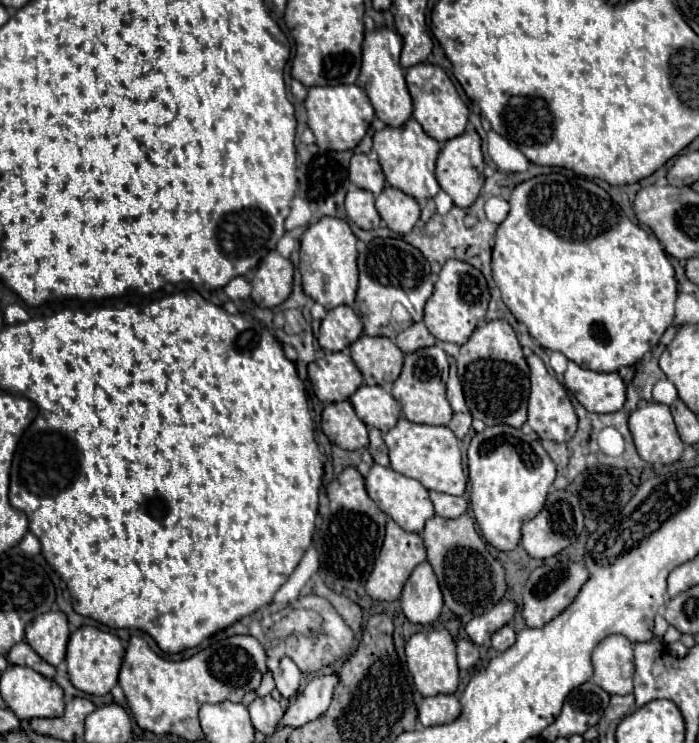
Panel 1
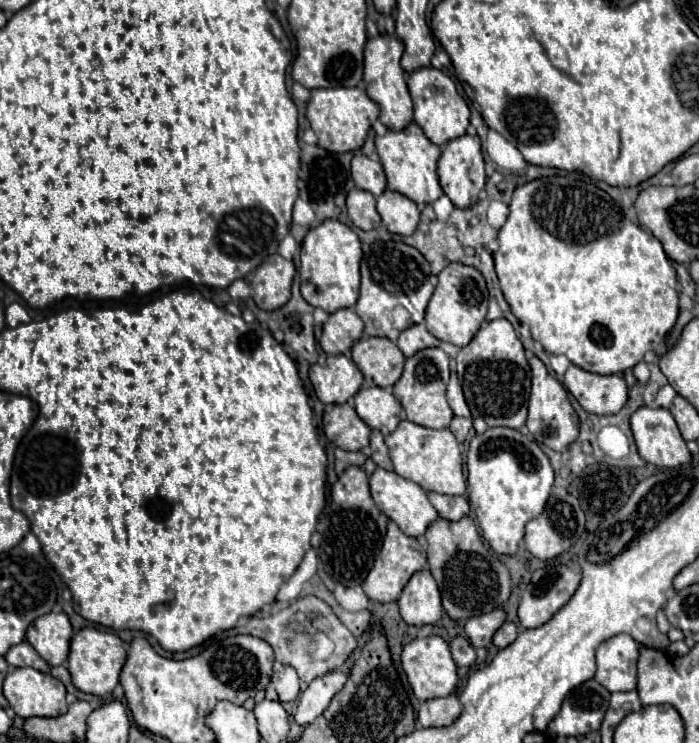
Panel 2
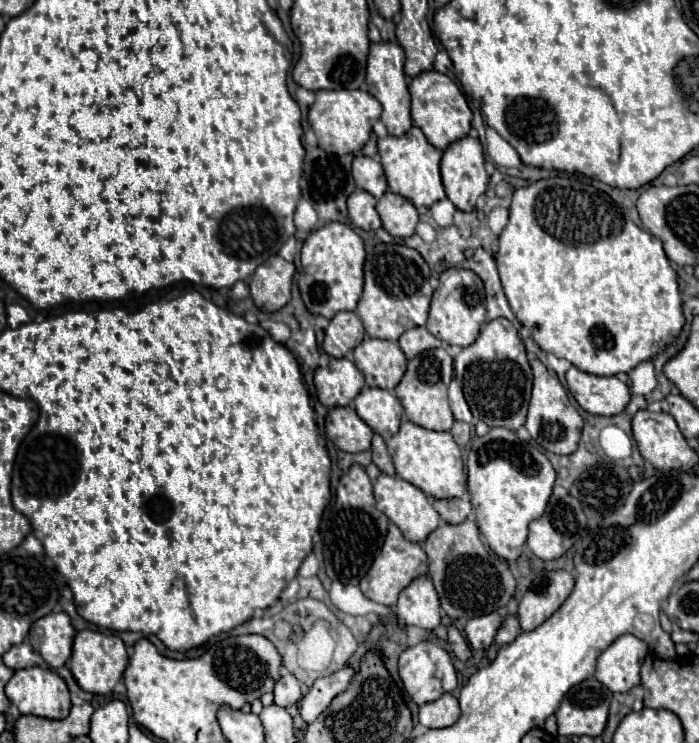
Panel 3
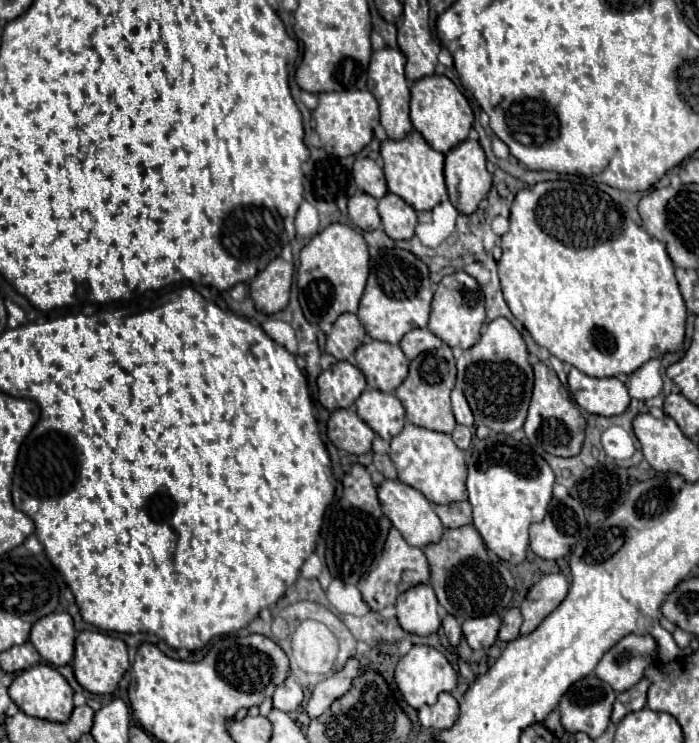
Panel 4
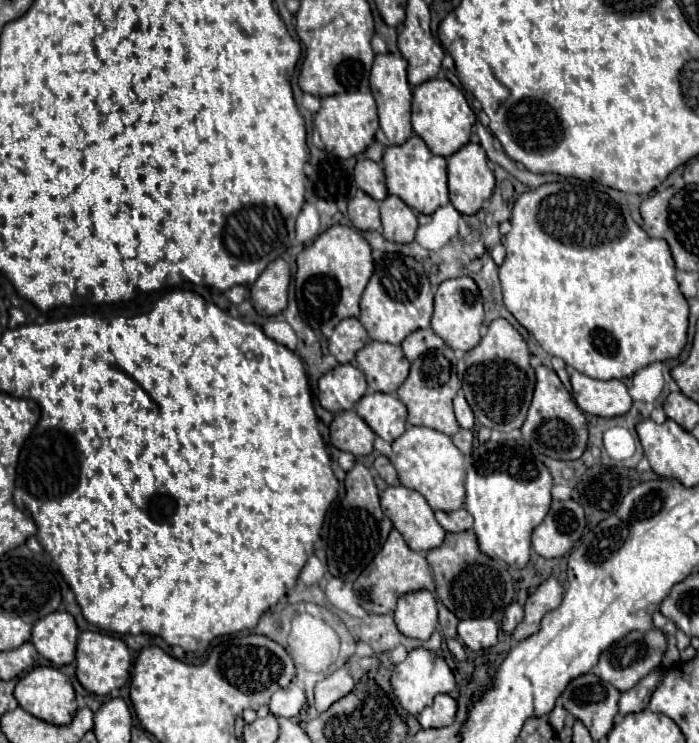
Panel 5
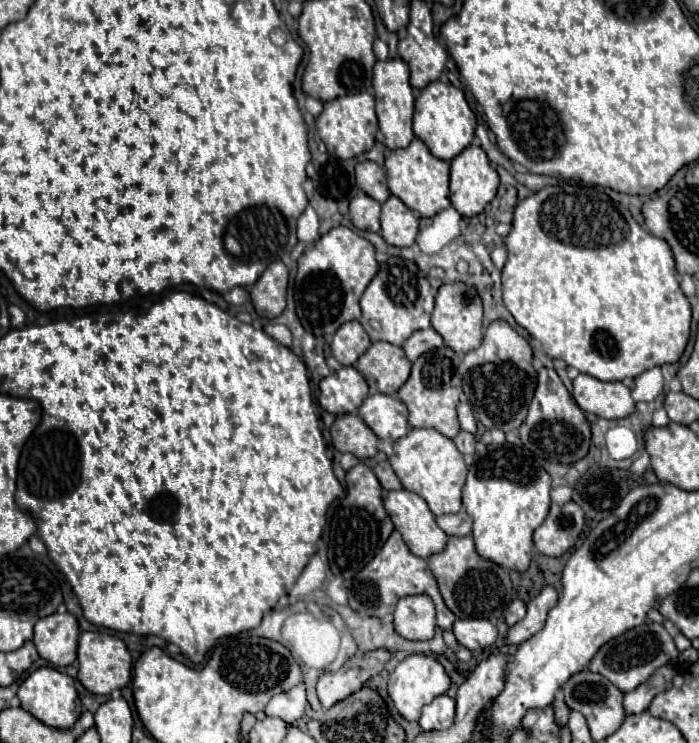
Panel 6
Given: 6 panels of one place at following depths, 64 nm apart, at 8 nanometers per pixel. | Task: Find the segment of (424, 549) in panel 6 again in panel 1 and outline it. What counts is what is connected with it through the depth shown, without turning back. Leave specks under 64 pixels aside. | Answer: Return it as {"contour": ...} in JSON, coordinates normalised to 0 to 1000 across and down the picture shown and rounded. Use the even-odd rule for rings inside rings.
{"contour":[[[532,624],[529,635],[524,641],[524,662],[549,692],[555,692],[572,711],[578,711],[584,716],[604,716],[609,700],[621,694],[621,684],[612,670],[612,659],[598,646],[584,643],[561,630]]]}

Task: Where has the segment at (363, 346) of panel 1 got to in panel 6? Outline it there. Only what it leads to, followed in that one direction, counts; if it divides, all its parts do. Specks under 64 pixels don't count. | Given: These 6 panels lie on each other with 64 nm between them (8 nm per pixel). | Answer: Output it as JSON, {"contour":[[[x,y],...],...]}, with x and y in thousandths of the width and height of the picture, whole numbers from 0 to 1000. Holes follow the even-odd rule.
{"contour":[[[532,460],[529,468],[512,482],[509,495],[521,503],[529,528],[567,533],[572,520],[584,511],[589,490],[572,466]]]}

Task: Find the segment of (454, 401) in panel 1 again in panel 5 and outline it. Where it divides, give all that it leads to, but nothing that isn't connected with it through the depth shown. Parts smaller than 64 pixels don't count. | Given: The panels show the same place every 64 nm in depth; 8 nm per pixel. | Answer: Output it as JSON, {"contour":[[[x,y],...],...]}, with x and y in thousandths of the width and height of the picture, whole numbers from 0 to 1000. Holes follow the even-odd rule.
{"contour":[[[655,528],[652,536],[649,536],[649,555],[652,555],[652,565],[661,576],[670,576],[670,579],[678,576],[678,557],[675,557],[661,528]]]}

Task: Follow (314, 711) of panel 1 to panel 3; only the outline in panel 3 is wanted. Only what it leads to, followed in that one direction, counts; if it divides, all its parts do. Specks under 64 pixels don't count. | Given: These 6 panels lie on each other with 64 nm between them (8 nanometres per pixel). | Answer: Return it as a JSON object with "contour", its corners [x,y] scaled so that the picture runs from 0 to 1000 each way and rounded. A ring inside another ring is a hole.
{"contour":[[[501,896],[472,907],[472,910],[464,910],[464,913],[455,913],[449,918],[449,926],[443,923],[443,929],[432,937],[429,942],[429,964],[438,974],[449,972],[466,953],[469,948],[486,934],[492,931],[492,926],[498,926],[501,921],[501,913],[506,910],[506,902]]]}

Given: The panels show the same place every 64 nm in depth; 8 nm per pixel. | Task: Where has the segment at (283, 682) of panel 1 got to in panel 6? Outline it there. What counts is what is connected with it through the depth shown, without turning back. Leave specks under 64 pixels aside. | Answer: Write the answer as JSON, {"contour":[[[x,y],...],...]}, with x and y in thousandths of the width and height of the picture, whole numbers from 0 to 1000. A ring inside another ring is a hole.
{"contour":[[[426,921],[412,931],[395,934],[381,950],[381,964],[395,964],[395,966],[403,966],[409,972],[421,972],[421,969],[429,969],[435,964],[438,948],[441,945],[438,945],[435,921]]]}

